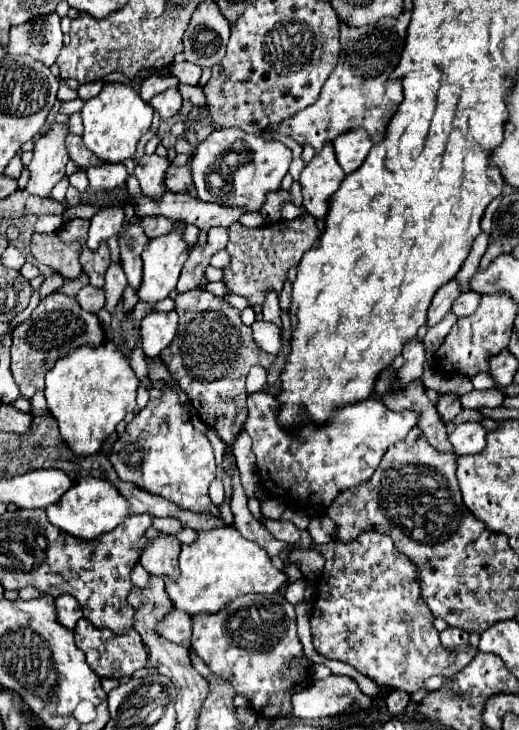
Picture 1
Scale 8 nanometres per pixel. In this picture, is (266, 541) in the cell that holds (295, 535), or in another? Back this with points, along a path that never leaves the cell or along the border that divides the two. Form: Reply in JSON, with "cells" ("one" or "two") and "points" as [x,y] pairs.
{"cells":"two","points":[[263,526],[277,540],[293,544],[300,544],[300,548]]}

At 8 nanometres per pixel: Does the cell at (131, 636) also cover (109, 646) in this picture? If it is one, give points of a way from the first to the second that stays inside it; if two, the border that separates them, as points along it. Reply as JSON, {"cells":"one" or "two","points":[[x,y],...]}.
{"cells":"one","points":[[120,639]]}

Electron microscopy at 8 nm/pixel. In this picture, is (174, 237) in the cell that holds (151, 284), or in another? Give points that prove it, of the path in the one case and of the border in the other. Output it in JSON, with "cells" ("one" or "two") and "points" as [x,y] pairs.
{"cells":"one","points":[[146,278],[166,255]]}

